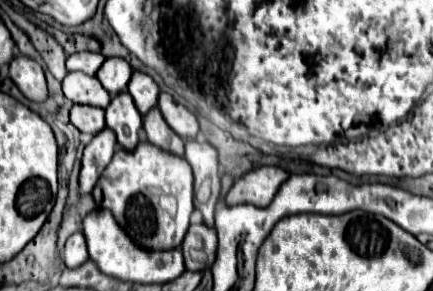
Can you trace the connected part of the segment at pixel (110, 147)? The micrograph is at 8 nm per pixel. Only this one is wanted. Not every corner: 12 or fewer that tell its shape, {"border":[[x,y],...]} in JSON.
{"border":[[108,128],[84,148],[80,196],[92,194],[118,142]]}

